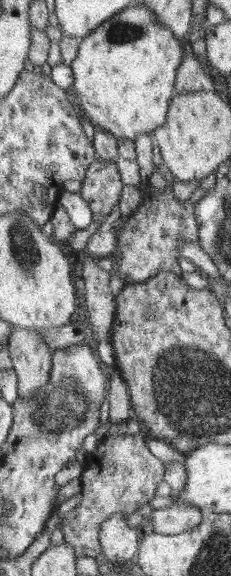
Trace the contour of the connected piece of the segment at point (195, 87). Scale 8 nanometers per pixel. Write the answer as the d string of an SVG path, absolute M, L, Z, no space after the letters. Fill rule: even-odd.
M201 57L186 58L179 70L175 92L214 91L214 78L208 73L208 66Z

